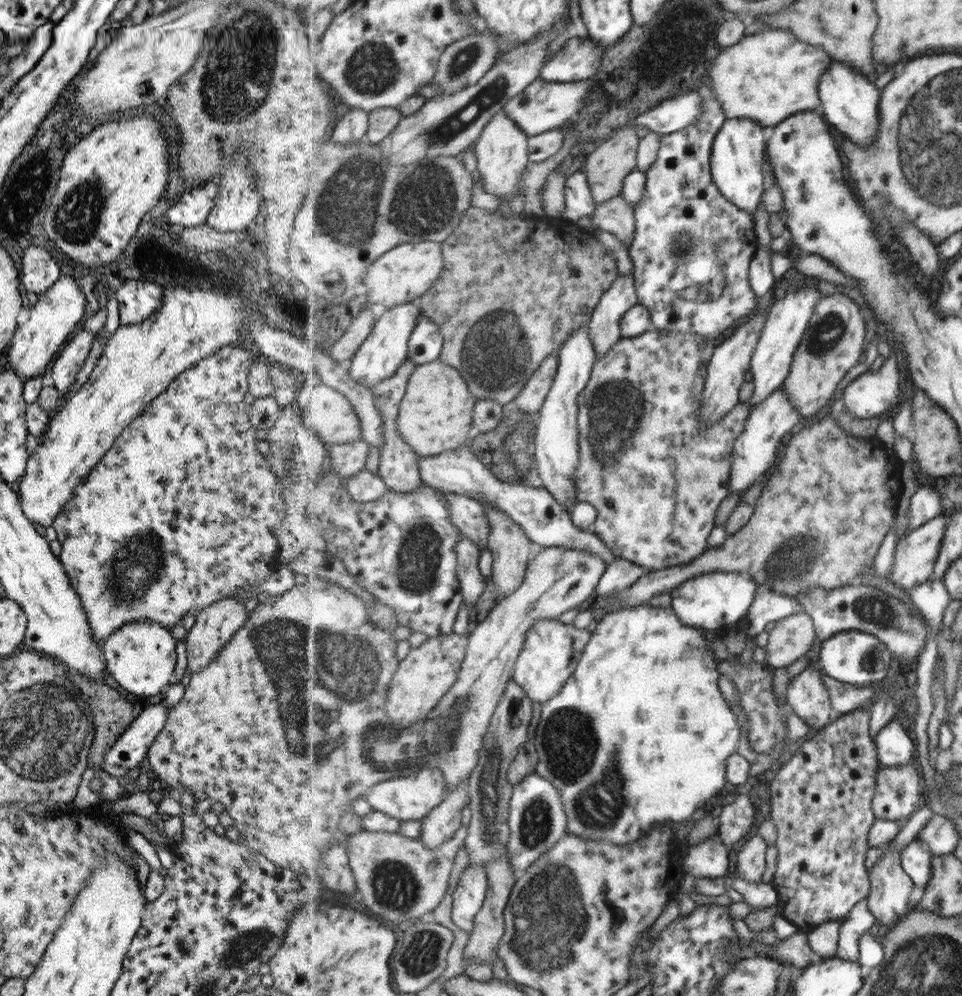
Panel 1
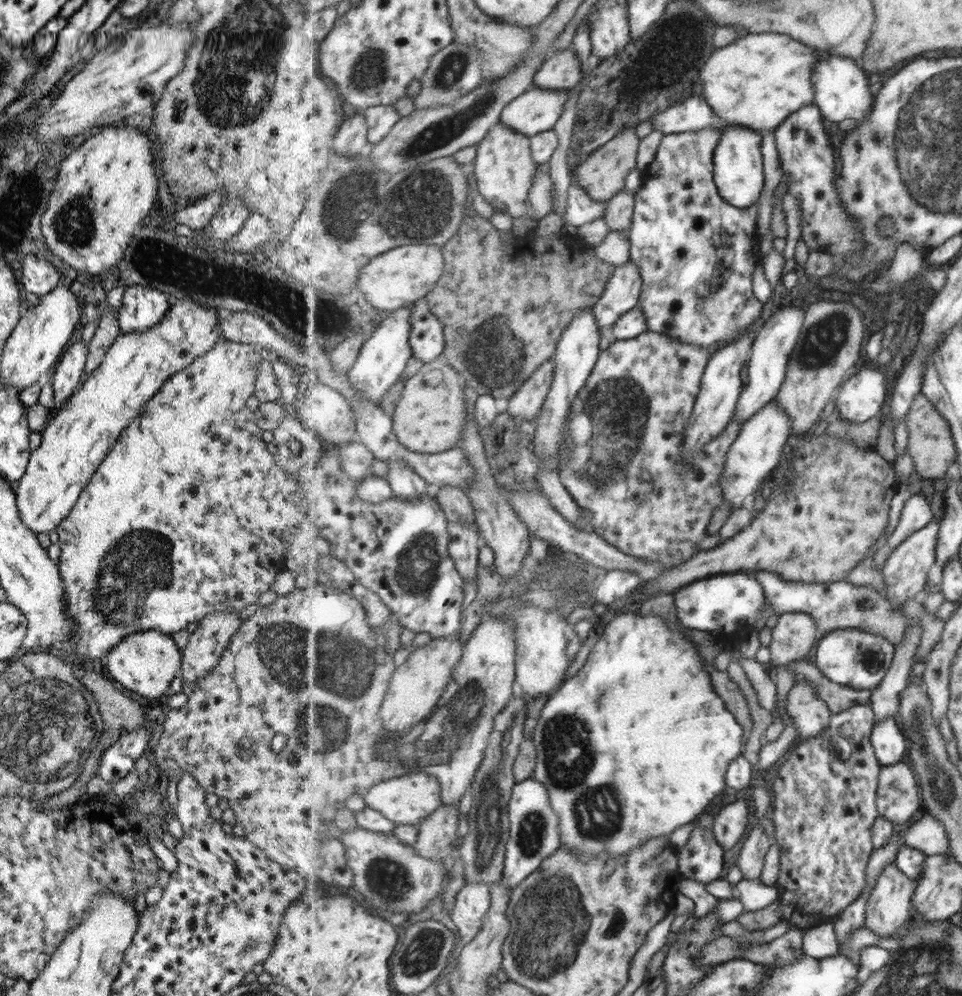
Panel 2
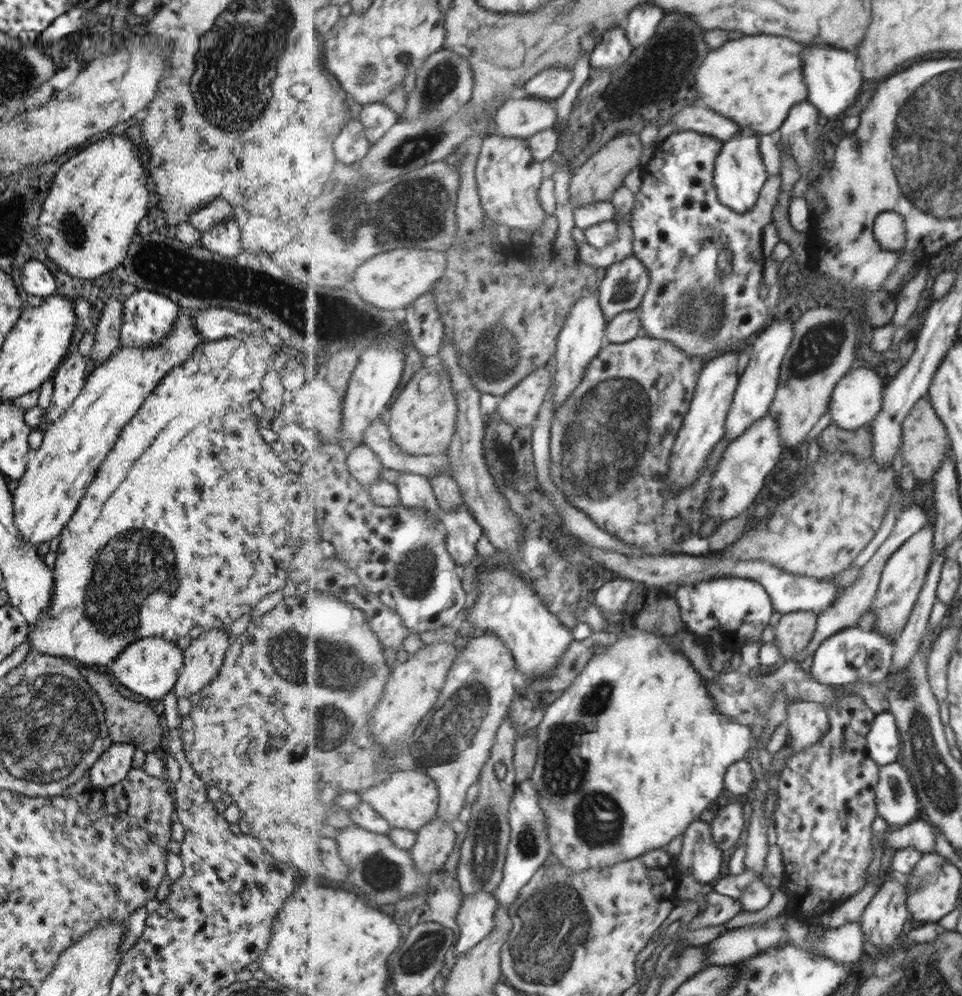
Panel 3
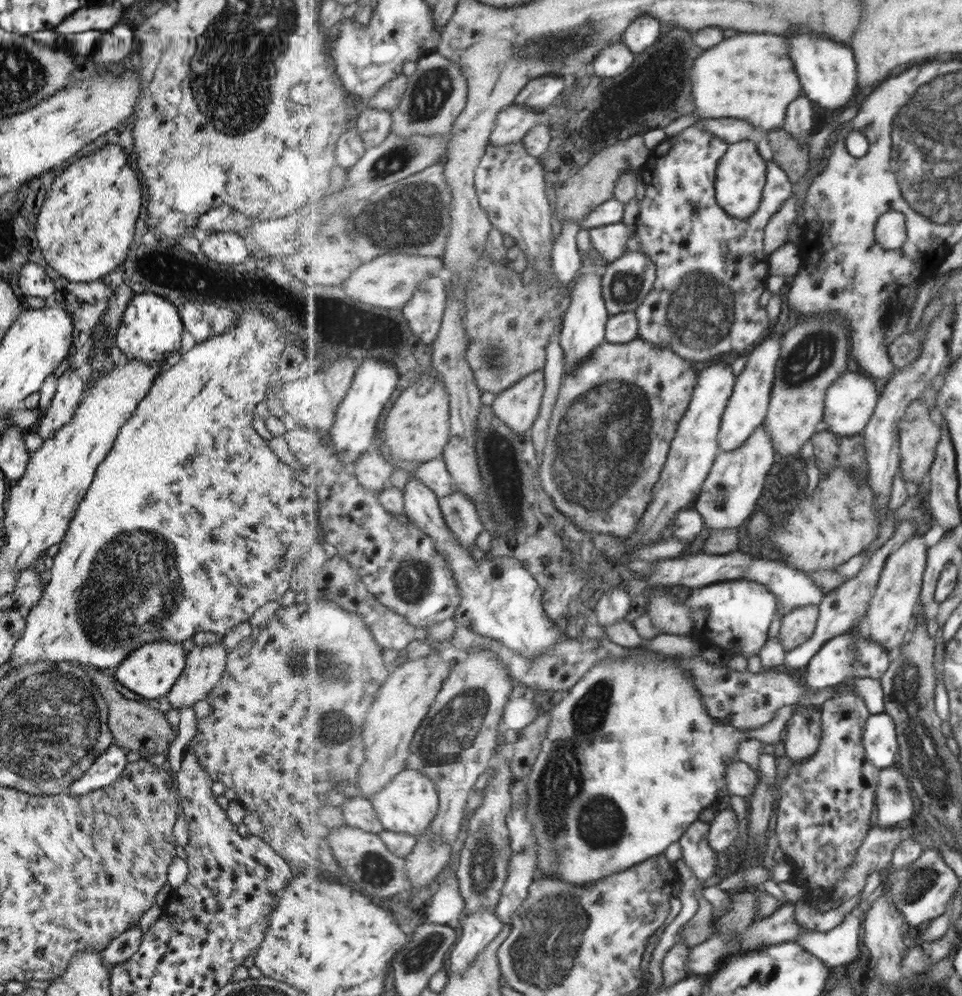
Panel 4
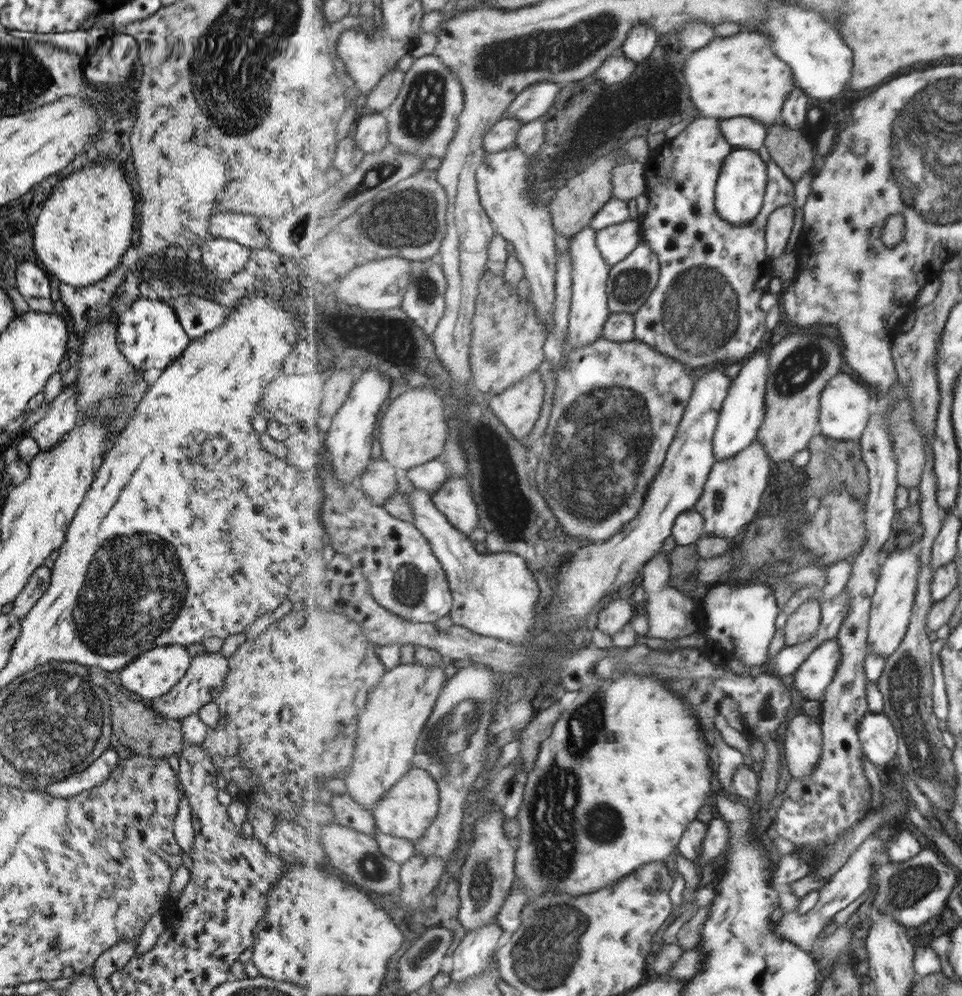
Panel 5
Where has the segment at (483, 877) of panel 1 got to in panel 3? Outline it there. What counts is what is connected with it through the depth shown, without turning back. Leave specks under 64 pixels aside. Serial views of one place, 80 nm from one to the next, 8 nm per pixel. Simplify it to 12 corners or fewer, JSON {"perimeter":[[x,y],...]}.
{"perimeter":[[491,894],[463,896],[457,916],[459,958],[495,928]]}

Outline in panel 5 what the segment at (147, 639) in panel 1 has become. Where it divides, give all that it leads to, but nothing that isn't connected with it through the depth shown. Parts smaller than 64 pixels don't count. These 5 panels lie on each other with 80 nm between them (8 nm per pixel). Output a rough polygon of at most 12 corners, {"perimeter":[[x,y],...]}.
{"perimeter":[[177,644],[151,647],[115,676],[146,700],[165,694],[187,672]]}

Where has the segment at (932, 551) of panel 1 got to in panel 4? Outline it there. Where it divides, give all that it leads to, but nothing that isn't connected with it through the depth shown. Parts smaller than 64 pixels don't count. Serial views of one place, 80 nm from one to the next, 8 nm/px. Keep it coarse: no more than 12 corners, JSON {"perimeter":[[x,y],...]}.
{"perimeter":[[913,538],[889,555],[867,617],[889,652],[915,624],[928,553]]}

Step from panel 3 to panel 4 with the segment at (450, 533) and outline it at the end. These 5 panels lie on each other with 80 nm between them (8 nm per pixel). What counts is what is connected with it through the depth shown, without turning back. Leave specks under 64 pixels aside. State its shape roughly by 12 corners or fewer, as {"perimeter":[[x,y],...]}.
{"perimeter":[[457,489],[440,498],[450,531],[472,551],[486,529],[477,505]]}

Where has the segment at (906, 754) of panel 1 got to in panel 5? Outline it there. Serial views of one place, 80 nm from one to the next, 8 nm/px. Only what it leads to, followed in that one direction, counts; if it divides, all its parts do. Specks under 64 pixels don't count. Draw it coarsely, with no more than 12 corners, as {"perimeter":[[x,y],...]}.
{"perimeter":[[869,712],[861,722],[866,758],[877,766],[898,756],[893,721]]}

